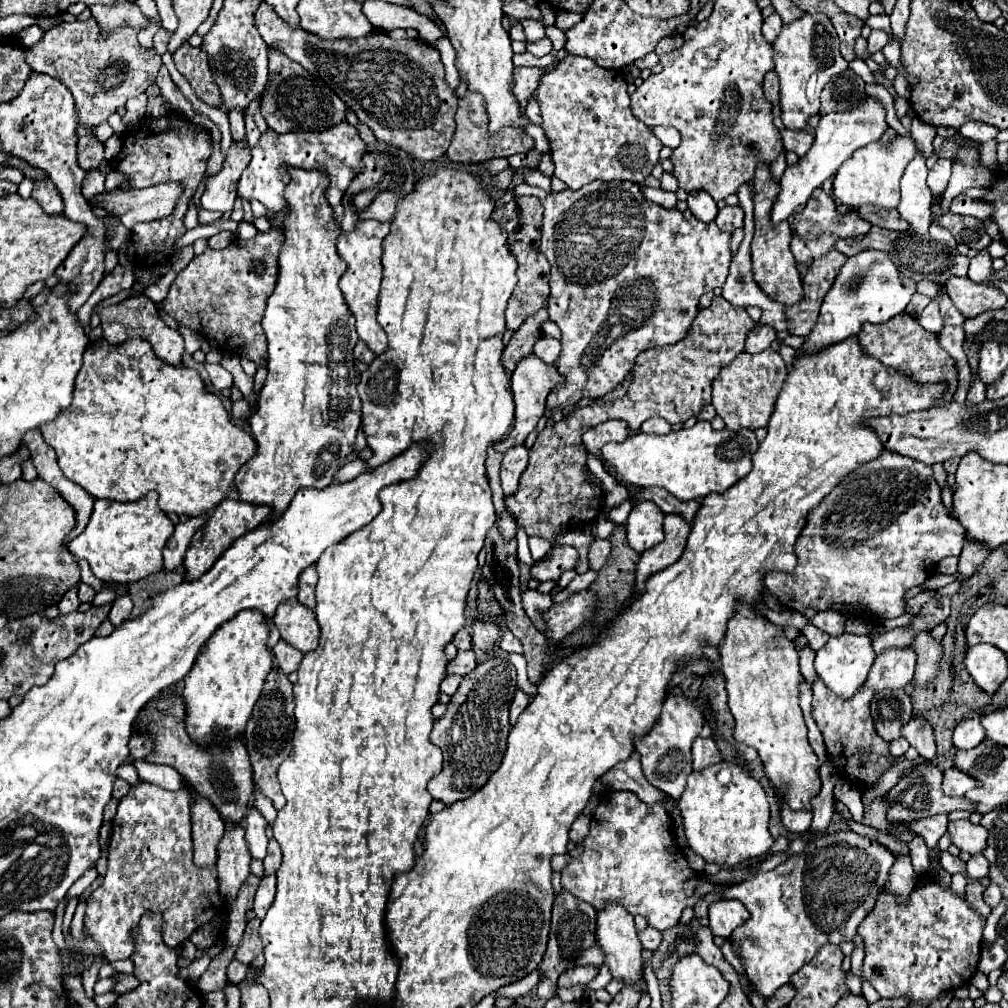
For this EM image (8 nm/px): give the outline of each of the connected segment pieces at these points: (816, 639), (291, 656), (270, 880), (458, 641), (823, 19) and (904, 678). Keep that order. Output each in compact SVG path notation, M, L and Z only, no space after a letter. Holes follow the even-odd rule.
M806 624L804 628L802 628L802 634L804 634L804 638L808 640L808 646L812 648L812 650L818 650L818 648L822 648L826 642L828 642L828 634L824 634L824 632L820 632L820 630L816 630L814 628L814 624Z
M279 640L278 644L274 646L274 656L278 660L278 664L280 664L280 670L284 674L290 674L290 672L298 670L304 654L300 650L292 648L290 644L286 644L284 640Z
M264 876L260 880L260 886L256 890L256 896L254 896L254 912L256 916L262 920L270 908L270 904L274 902L274 896L276 896L276 876Z
M462 628L454 637L452 643L458 650L466 651L472 649L471 636L466 628Z
M806 14L792 24L784 24L780 30L780 36L772 42L774 50L774 70L780 78L780 108L782 108L782 122L786 128L792 130L804 130L808 124L808 118L818 112L820 100L818 94L824 88L824 84L844 72L848 68L848 62L840 56L838 50L838 36L828 20L826 14ZM816 80L816 83L812 81ZM816 84L816 90L813 92L813 85Z
M910 646L892 648L876 656L866 686L876 692L884 688L892 690L906 688L912 682L914 668L916 668L916 652L912 652Z

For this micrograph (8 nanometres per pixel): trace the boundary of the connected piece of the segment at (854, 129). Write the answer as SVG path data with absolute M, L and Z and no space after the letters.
M864 96L864 100L860 104L856 104L856 108L850 108L848 112L824 114L816 128L816 136L814 136L814 144L812 144L810 152L804 158L800 158L800 162L796 166L788 166L784 176L780 178L780 194L772 208L772 222L778 224L778 222L786 220L790 214L800 212L806 206L806 200L810 198L812 190L820 188L820 184L826 178L830 178L840 168L840 164L854 154L854 150L858 150L874 140L880 140L880 136L886 130L888 130L886 110L876 98L870 98L870 96Z

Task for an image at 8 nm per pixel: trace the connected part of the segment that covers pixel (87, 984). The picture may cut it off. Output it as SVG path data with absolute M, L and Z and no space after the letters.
M96 956L94 964L90 966L90 970L86 970L86 972L84 972L84 976L82 976L84 990L86 990L86 994L88 994L90 998L94 996L94 990L92 990L92 986L94 986L94 984L96 984L96 980L98 980L98 970L100 970L100 966L102 966L102 958L98 958L98 956Z

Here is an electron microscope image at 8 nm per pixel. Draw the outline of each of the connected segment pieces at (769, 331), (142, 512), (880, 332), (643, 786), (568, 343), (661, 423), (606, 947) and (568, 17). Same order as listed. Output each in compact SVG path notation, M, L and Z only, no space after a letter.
M756 326L746 338L746 352L748 354L764 352L772 344L774 338L776 338L776 330L774 328L770 328L770 326Z
M152 492L136 502L96 500L88 526L68 544L68 550L88 560L96 578L130 584L162 570L162 550L172 532L174 524L158 508L158 496Z
M898 314L892 320L884 322L884 324L862 324L862 330L858 334L860 338L860 346L866 354L878 358L884 366L894 368L896 372L908 376L910 380L918 382L918 384L938 384L944 382L946 384L946 392L940 398L938 406L950 404L952 396L958 388L958 366L956 360L938 344L936 334L924 330L918 320L910 314Z
M632 752L632 756L628 760L612 766L600 780L610 790L628 790L628 792L634 792L646 804L662 802L666 798L666 808L668 808L670 814L674 814L672 798L668 798L664 792L660 792L658 788L654 788L644 778L642 768L640 768L640 756L636 752Z
M590 182L586 184L584 188L580 190L562 190L562 192L550 192L546 194L544 190L540 188L532 188L528 184L520 184L514 188L514 194L516 196L536 196L542 206L544 206L544 226L542 226L542 252L544 256L548 258L550 266L552 266L552 276L550 276L550 296L548 296L548 316L552 322L558 324L560 332L562 332L562 352L556 360L556 368L558 372L564 376L564 382L558 384L554 388L554 392L548 396L548 410L552 408L560 408L560 410L566 410L566 408L574 408L576 400L580 398L602 398L606 396L608 392L614 392L618 384L622 384L628 376L628 372L632 370L634 362L636 362L636 356L648 348L654 348L654 346L672 346L676 342L680 342L686 334L688 334L688 328L698 312L698 300L702 294L706 292L712 292L714 288L722 286L726 276L728 276L728 266L730 266L730 260L732 260L732 252L730 252L730 234L728 232L722 232L714 222L710 224L704 224L696 218L690 218L686 220L682 216L682 212L678 212L676 208L662 208L650 200L646 200L642 188L634 182Z
M650 418L650 420L646 420L646 422L642 424L640 430L642 430L642 432L654 432L654 434L668 434L672 428L670 428L670 424L668 424L666 420Z
M608 902L602 910L598 910L596 918L596 944L604 952L604 964L610 968L612 976L616 980L622 980L624 984L632 984L636 988L644 988L642 978L642 944L638 940L638 932L634 926L634 916L630 916L620 904Z
M557 10L555 26L562 31L567 31L572 26L576 25L583 18L582 14L568 12L565 10Z

